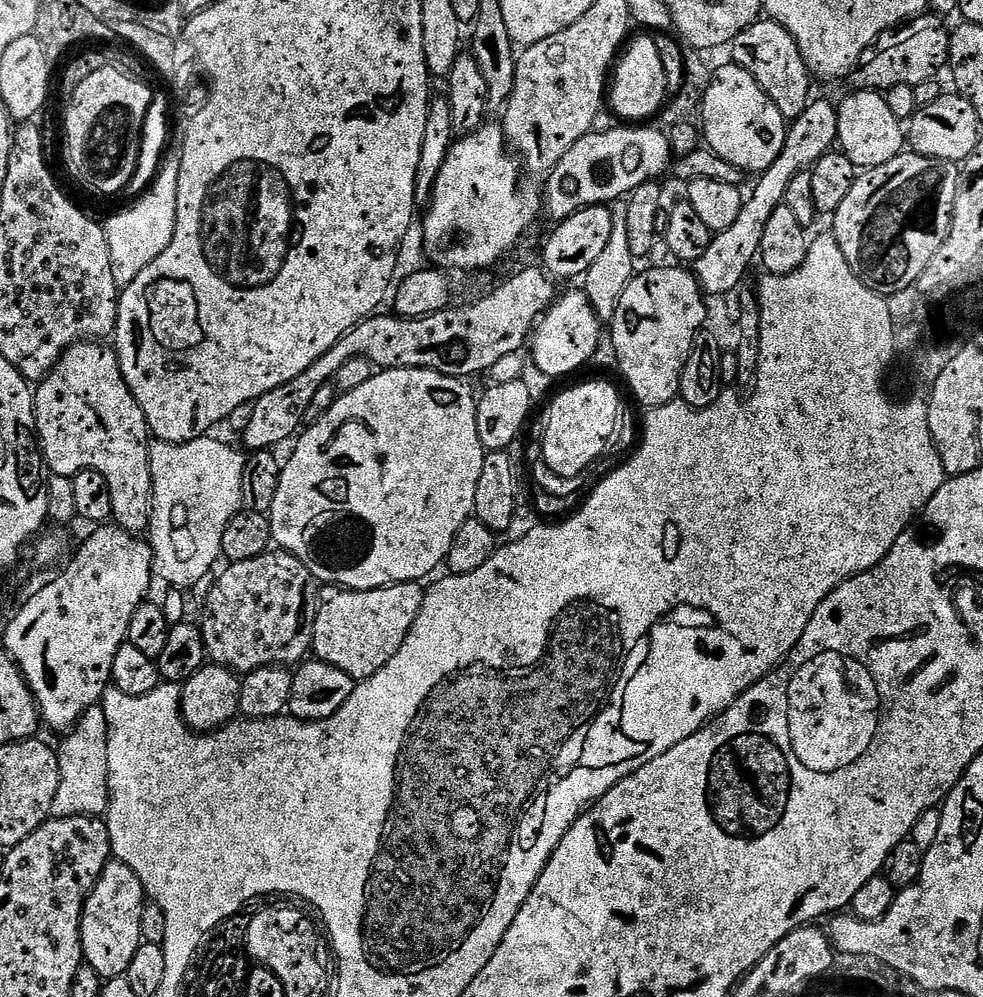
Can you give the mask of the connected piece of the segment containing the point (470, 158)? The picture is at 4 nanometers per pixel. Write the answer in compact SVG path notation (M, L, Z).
M485 122L476 129L461 135L459 139L453 143L452 148L446 154L446 160L442 162L442 170L438 170L438 178L434 182L434 190L432 191L432 199L426 205L428 213L424 216L424 248L428 251L428 256L433 265L439 266L444 270L453 270L457 268L460 272L476 272L479 268L492 268L507 252L512 252L520 244L520 239L531 230L536 224L536 204L532 201L532 196L528 192L520 189L520 170L521 165L516 165L512 161L513 153L510 151L509 145L505 141L504 131L499 123Z

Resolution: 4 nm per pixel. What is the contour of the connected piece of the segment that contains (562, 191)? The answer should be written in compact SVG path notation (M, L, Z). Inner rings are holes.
M620 126L624 128L608 128L605 132L593 130L580 141L574 142L574 146L566 151L564 157L546 176L548 185L544 188L544 200L548 203L548 212L553 216L553 221L559 222L579 210L588 208L592 204L604 204L616 202L627 197L636 187L643 183L659 181L660 175L671 166L674 161L674 153L669 137L659 132L652 126Z

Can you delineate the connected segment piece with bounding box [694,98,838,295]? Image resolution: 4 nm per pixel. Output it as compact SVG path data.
M819 98L808 103L799 118L788 124L782 154L774 158L773 164L765 172L755 177L756 185L753 186L752 193L749 191L745 195L742 210L731 224L730 230L715 233L710 246L706 246L706 254L694 261L695 278L707 295L735 292L745 283L744 275L751 270L752 263L757 263L762 246L762 233L766 230L766 221L770 214L774 214L774 210L778 210L778 206L783 204L786 190L790 190L790 182L796 175L811 169L827 152L833 151L837 134L837 105Z

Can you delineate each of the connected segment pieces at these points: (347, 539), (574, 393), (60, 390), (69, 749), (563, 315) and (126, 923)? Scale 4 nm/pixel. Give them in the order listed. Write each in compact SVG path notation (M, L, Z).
M385 368L377 371L370 378L370 382L363 383L358 386L358 390L350 390L343 394L337 395L334 406L330 406L330 410L326 410L326 414L322 414L322 418L318 418L318 422L307 425L299 433L298 439L295 441L296 449L288 456L288 461L283 461L280 470L280 481L278 482L277 493L274 496L274 502L270 511L270 519L272 523L272 539L276 544L280 543L285 553L289 556L295 556L297 560L302 561L306 566L306 570L310 570L310 574L321 585L339 586L345 590L354 592L365 592L366 590L374 590L375 588L389 588L391 584L410 584L413 582L423 581L423 576L428 576L436 567L443 565L448 558L448 551L454 542L454 538L458 534L458 530L475 513L476 495L478 494L478 478L482 478L482 462L486 455L486 450L482 446L482 442L478 438L478 422L476 421L476 402L477 397L472 396L472 392L467 388L463 379L455 376L447 376L446 374L438 374L434 370L426 370L425 368Z
M588 380L585 384L576 384L565 392L560 392L552 400L548 413L544 416L544 437L538 444L539 451L544 453L546 466L562 478L584 476L587 468L603 454L620 424L620 392L604 380Z
M81 342L73 344L60 355L60 360L52 368L52 371L39 381L38 387L34 392L34 403L36 406L36 435L38 437L39 447L42 449L42 460L46 465L47 471L54 475L64 475L73 477L81 472L83 468L94 470L106 478L110 486L110 506L112 507L112 520L119 527L125 528L127 532L133 534L144 534L149 531L149 512L152 506L152 484L151 468L148 461L148 450L150 433L148 431L148 420L142 414L142 406L134 398L134 394L128 389L128 384L124 380L124 375L120 369L120 359L117 358L115 351L111 347L103 348L105 345L100 342Z
M96 705L84 712L65 736L57 747L59 782L54 802L51 803L51 817L103 817L109 804L109 740L103 705Z
M582 290L557 295L555 302L544 311L543 316L536 321L530 337L532 360L536 368L544 376L568 376L576 372L600 348L600 328L602 322L596 317L594 306L590 306L590 298Z
M121 860L108 861L92 893L84 901L84 913L80 919L80 941L84 947L84 960L104 980L124 976L134 954L140 949L142 939L142 912L146 903L144 887L138 882L138 874Z

